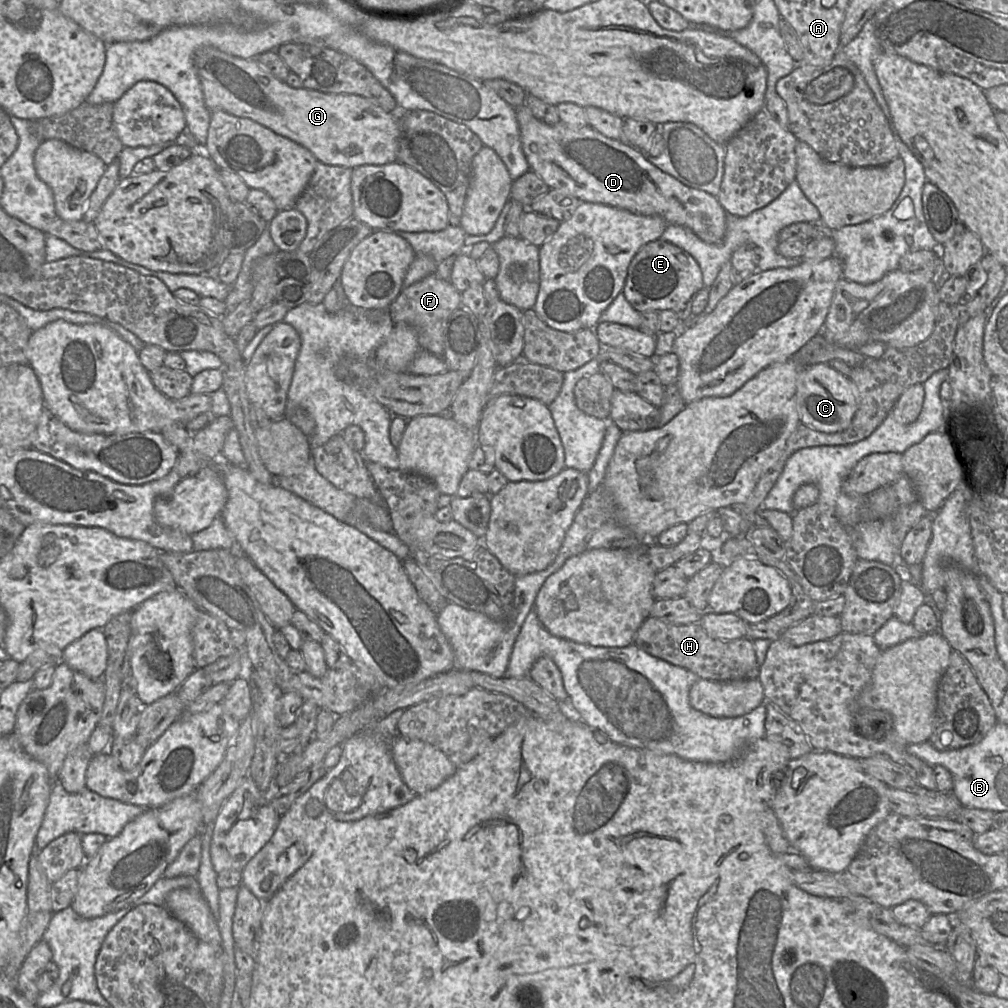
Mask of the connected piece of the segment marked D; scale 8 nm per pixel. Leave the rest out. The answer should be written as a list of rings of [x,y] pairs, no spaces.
[[[526,105],[514,109],[520,130],[522,150],[530,170],[537,173],[550,189],[570,194],[582,202],[604,204],[643,216],[661,216],[669,225],[686,227],[707,243],[714,244],[723,240],[727,213],[715,196],[682,184],[653,165],[642,151],[606,137],[590,126],[573,129],[561,122],[548,125],[536,119]]]

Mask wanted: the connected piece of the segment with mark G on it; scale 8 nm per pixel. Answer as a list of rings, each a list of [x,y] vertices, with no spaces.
[[[212,46],[198,48],[194,63],[205,104],[211,112],[222,110],[253,120],[304,146],[326,165],[354,168],[397,161],[398,114],[385,112],[365,97],[292,88],[270,74],[255,58],[239,58]]]

